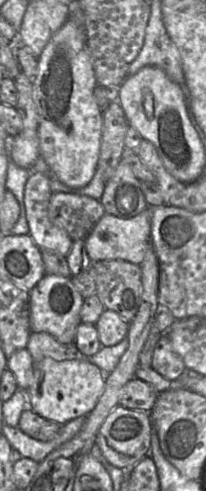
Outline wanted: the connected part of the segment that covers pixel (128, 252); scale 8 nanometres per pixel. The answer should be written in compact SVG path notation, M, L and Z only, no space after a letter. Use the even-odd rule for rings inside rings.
M151 207L132 218L104 214L85 239L86 251L91 261L125 260L140 265L150 245L151 215Z

